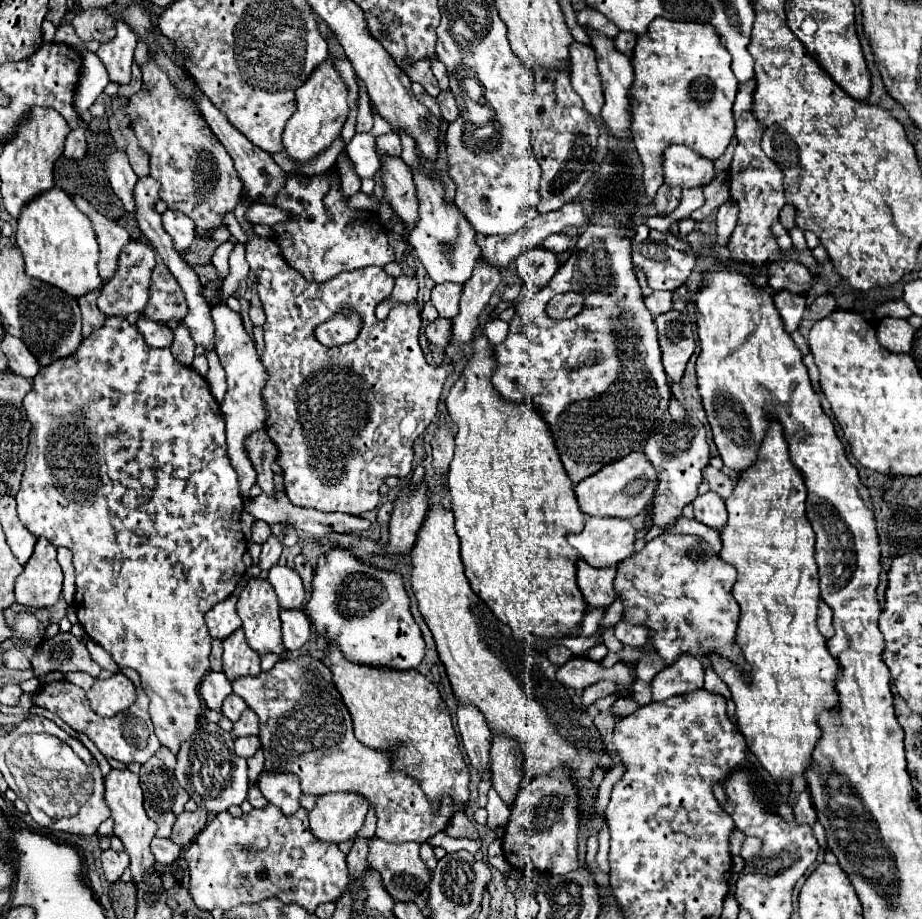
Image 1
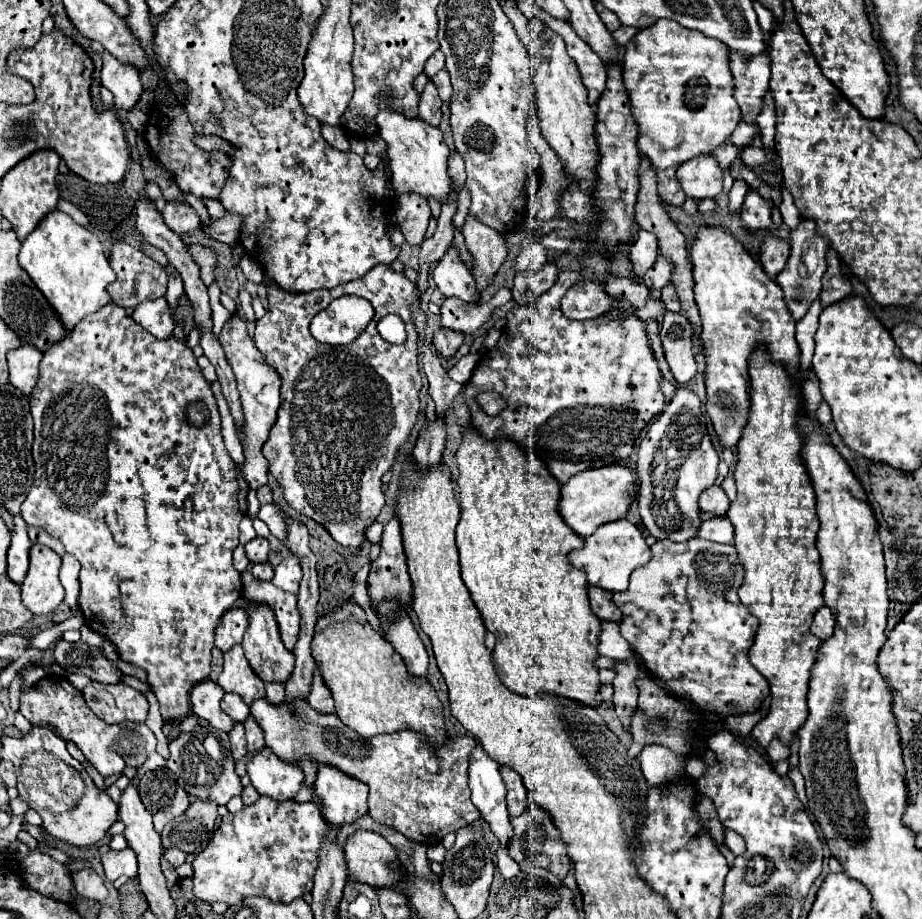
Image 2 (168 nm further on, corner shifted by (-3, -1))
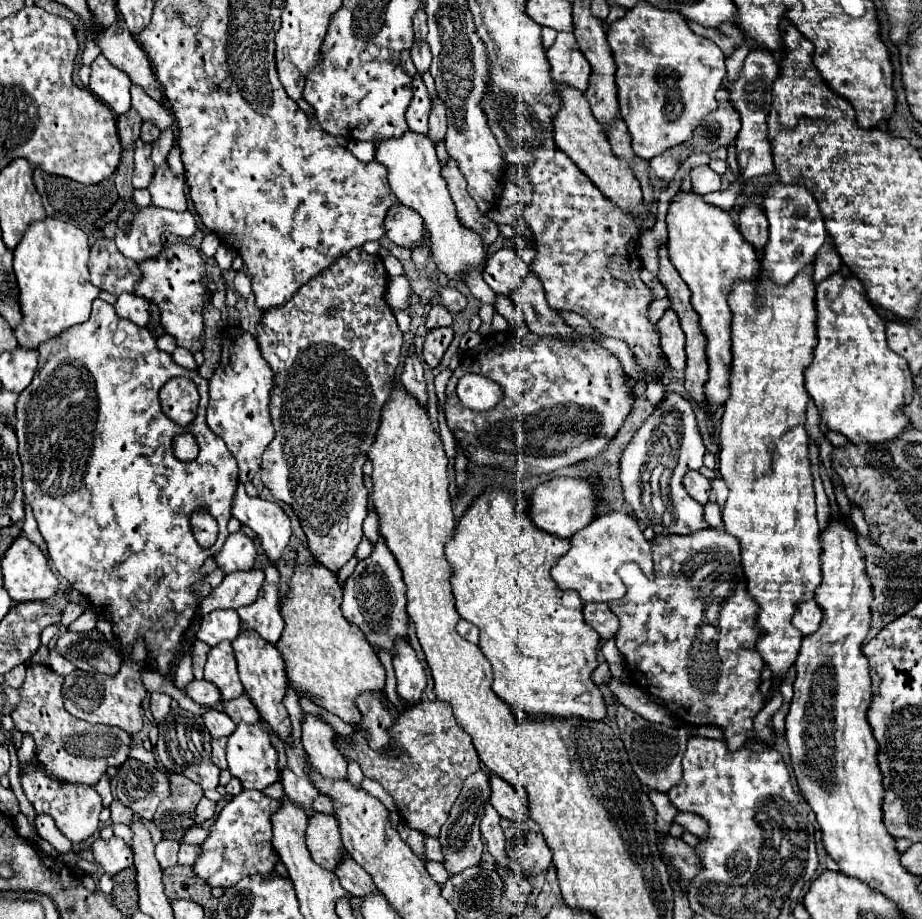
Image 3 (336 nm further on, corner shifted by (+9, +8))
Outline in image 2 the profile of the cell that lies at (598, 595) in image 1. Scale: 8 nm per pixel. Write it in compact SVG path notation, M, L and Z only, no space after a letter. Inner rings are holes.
M588 588L588 598L590 598L590 606L594 610L594 614L600 620L612 620L618 622L622 618L622 612L616 608L614 600L612 600L612 592L604 592L604 588Z

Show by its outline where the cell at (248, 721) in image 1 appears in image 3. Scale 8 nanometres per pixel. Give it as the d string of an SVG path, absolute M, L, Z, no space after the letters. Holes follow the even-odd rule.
M226 737L212 741L212 759L218 769L228 769L226 763Z

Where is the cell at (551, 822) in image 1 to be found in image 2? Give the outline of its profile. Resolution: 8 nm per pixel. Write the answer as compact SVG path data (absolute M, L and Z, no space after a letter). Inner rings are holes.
M530 804L520 816L510 818L510 822L514 828L514 838L512 838L512 844L508 844L508 854L520 864L520 868L530 870L530 868L542 866L554 872L560 880L564 880L568 870L572 868L572 860L568 858L566 844L562 842L560 830L554 826L554 820L550 818L550 814L538 804Z

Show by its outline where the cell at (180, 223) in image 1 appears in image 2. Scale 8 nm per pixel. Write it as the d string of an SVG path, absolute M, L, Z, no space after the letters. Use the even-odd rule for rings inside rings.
M168 202L168 206L162 210L162 216L166 226L180 236L194 232L202 224L196 210L186 202Z

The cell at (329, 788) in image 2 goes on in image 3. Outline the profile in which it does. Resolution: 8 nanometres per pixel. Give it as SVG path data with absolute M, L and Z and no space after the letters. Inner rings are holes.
M302 713L302 745L314 769L328 779L346 779L346 759L334 745L334 729L318 715Z

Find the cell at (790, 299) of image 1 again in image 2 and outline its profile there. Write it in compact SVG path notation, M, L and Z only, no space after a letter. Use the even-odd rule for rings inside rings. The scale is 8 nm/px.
M804 220L796 230L792 230L792 244L790 246L792 246L792 252L790 252L788 264L780 272L776 282L784 290L784 298L786 298L786 304L790 308L794 320L800 320L808 312L812 300L820 294L820 288L822 288L820 278L826 272L826 250L830 246L828 246L828 240L824 240L822 236L816 234L812 220Z

